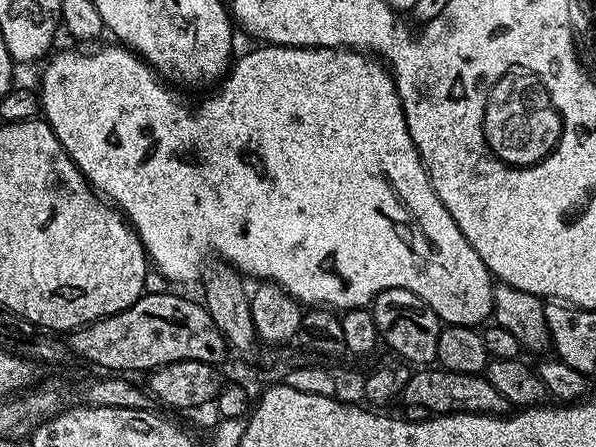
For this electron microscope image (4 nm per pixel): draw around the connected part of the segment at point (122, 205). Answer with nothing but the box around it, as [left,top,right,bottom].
[37,44,495,326]

